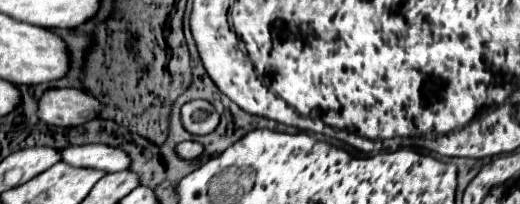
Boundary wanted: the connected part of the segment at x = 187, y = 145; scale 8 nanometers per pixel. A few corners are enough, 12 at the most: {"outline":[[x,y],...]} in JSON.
{"outline":[[180,142],[176,152],[184,160],[194,160],[204,152],[200,142]]}

